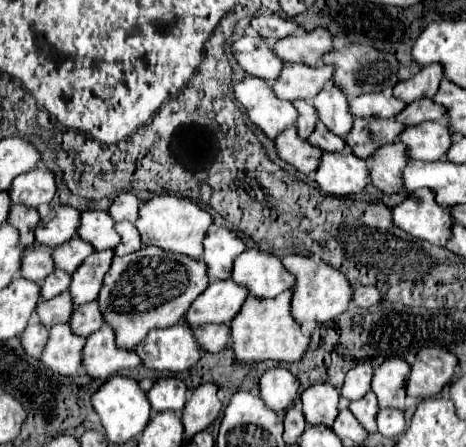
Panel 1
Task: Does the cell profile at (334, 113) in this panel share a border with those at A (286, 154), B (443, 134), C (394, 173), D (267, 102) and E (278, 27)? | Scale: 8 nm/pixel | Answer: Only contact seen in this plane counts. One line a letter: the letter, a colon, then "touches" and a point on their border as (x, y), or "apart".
A: apart
B: apart
C: apart
D: apart
E: apart

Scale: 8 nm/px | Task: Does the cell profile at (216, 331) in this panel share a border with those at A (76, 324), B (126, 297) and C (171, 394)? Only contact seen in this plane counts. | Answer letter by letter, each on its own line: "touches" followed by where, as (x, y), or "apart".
A: apart
B: apart
C: apart

